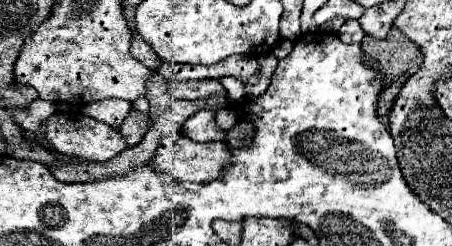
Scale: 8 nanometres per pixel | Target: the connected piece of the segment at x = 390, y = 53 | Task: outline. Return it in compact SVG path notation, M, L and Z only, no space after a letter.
M393 27L391 33L387 35L387 41L371 39L369 35L365 35L361 47L363 47L363 59L365 59L365 63L367 63L369 67L375 67L375 71L381 73L383 91L381 91L381 95L379 95L377 115L379 115L381 123L385 123L385 127L387 127L387 123L389 123L387 115L389 115L389 111L391 111L391 107L393 107L393 103L395 103L395 99L397 99L397 95L399 95L403 83L405 83L405 81L419 69L419 65L423 63L423 55L421 55L421 51L419 51L405 35L401 35L401 31L395 29L395 27Z

